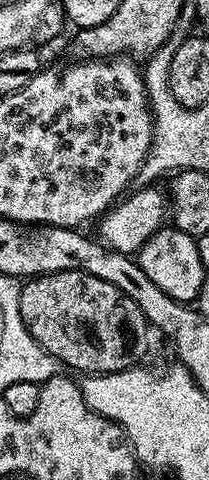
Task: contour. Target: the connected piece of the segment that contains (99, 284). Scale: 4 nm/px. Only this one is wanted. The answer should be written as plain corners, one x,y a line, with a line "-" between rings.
80,269
45,273
41,277
33,277
22,282
23,289
18,290
21,319
33,339
49,355
53,355
60,366
68,365
76,369
79,375
96,373
116,373
138,366
139,361
147,353
147,329
149,322
146,315
117,287
105,283
105,279
97,279
97,275
89,275

